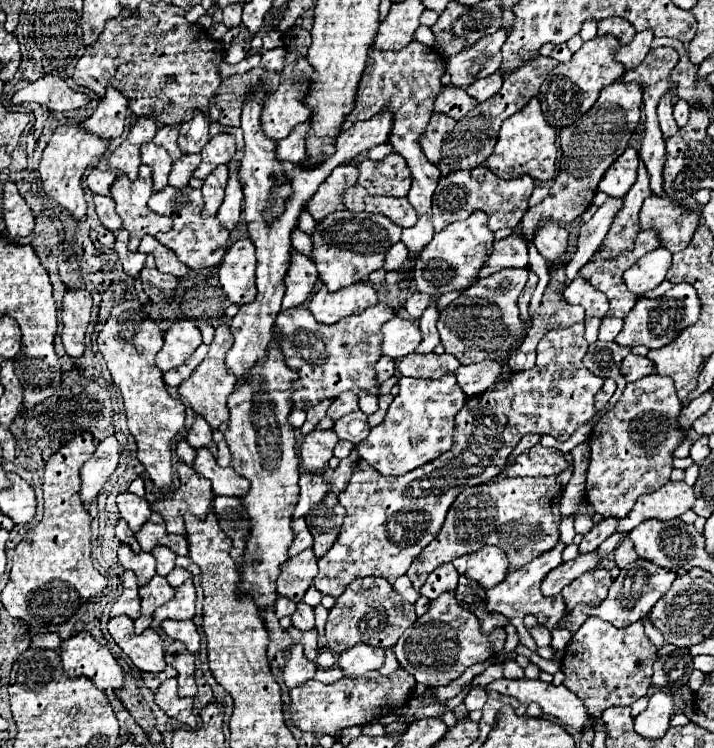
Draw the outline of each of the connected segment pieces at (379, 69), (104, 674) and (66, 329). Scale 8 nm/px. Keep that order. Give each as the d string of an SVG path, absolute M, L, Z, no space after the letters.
M412 41L410 45L406 45L400 51L376 51L371 47L368 53L368 67L360 79L356 105L354 105L352 113L348 115L348 121L356 123L356 121L374 117L382 109L390 109L394 113L394 127L390 133L390 145L396 153L400 153L406 159L406 163L410 165L412 177L414 177L410 193L408 193L408 201L418 213L418 223L414 227L408 227L402 231L402 243L408 247L408 259L398 267L398 271L408 271L408 275L398 283L400 287L406 287L412 281L414 261L420 257L420 251L430 243L430 239L434 235L432 193L438 185L440 171L424 157L424 153L418 145L418 137L422 135L422 129L426 127L426 119L430 119L430 113L434 113L432 103L434 103L434 97L440 93L440 87L442 87L440 77L444 75L444 71L446 71L446 65L444 65L442 57L434 49L430 49L418 41Z
M86 631L62 641L60 657L68 677L90 677L102 691L124 687L124 673L118 661Z
M68 289L62 299L62 345L70 357L82 357L84 333L90 323L92 297L84 289Z

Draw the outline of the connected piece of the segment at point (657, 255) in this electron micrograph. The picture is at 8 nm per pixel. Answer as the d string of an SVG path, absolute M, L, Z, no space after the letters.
M658 247L646 255L642 255L624 275L628 291L642 295L654 287L658 287L666 279L666 271L672 265L672 253L664 247Z

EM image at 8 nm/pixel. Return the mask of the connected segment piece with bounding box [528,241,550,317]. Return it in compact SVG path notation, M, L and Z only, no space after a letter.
M533 241L530 242L528 248L529 255L529 266L531 271L538 275L539 281L537 287L533 293L533 296L529 305L529 313L532 317L536 311L536 309L540 306L542 295L548 285L550 276L547 268L547 261L538 253L536 247L533 244Z

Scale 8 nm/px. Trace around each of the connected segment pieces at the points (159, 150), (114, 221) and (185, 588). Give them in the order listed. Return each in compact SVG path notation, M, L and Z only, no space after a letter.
M146 141L140 149L142 163L150 165L154 171L154 191L160 191L168 185L168 173L172 169L172 157L168 151L160 145L154 145L154 141Z
M94 195L94 203L96 203L96 215L100 217L102 225L108 231L112 231L112 233L120 231L122 229L122 221L120 221L116 209L114 209L114 199L112 197L98 197L98 195Z
M186 579L176 589L174 599L154 611L154 621L162 623L166 619L192 619L194 617L194 605L196 605L196 591L192 585L192 579Z

